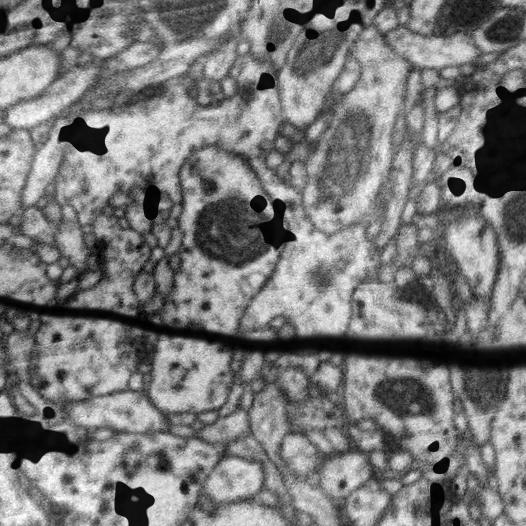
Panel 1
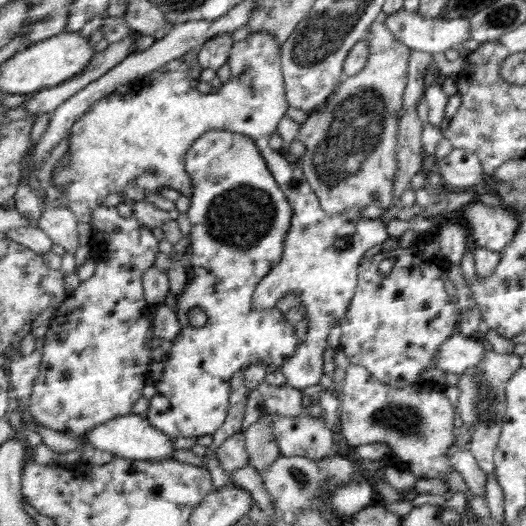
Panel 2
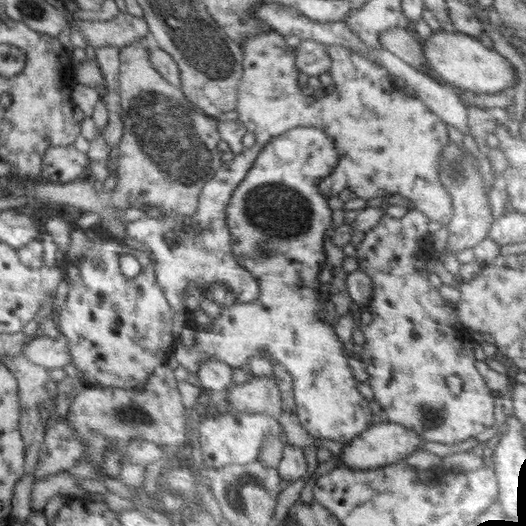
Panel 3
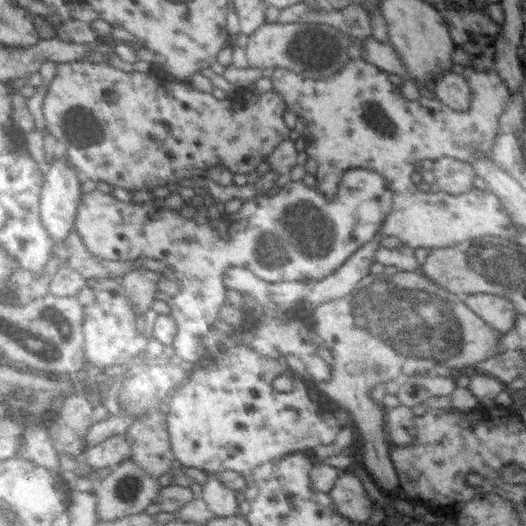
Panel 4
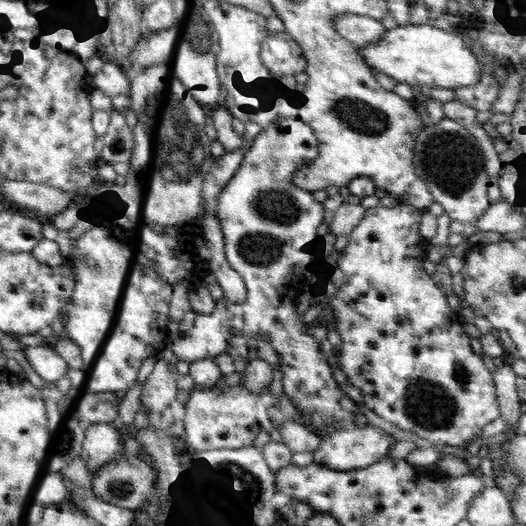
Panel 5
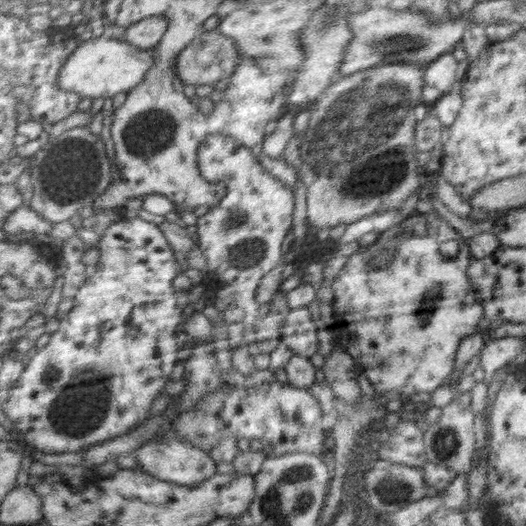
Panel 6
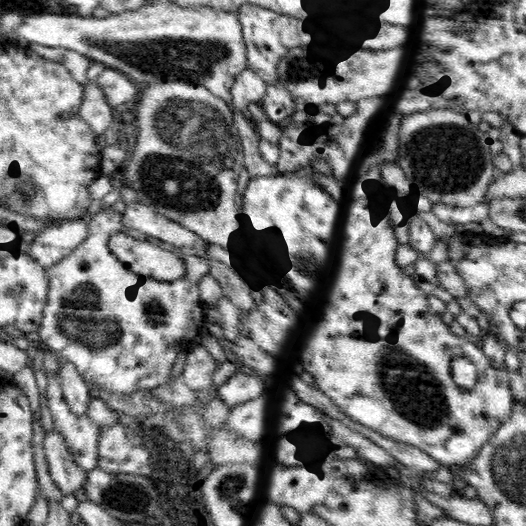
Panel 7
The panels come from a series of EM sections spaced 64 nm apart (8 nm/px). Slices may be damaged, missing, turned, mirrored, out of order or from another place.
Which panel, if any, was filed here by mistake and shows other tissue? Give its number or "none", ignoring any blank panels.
none

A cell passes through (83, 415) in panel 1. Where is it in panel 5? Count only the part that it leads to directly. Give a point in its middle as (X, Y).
(348, 449)

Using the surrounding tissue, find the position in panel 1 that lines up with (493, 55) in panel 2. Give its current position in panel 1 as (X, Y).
(492, 71)

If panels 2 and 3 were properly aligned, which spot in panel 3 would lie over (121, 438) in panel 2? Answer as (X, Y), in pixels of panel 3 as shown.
(401, 441)

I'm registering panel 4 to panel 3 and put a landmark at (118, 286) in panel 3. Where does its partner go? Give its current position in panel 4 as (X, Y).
(268, 399)

